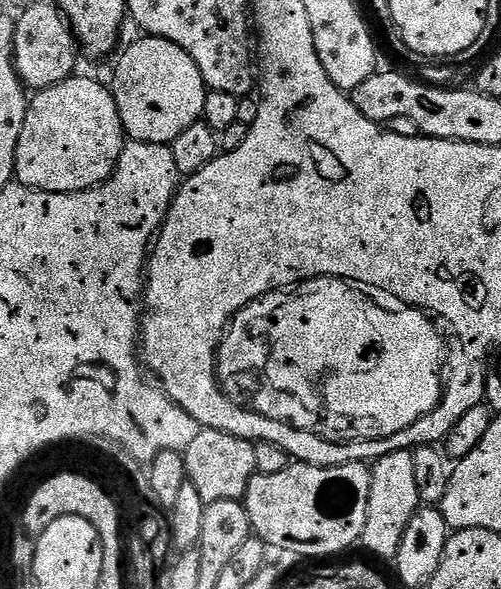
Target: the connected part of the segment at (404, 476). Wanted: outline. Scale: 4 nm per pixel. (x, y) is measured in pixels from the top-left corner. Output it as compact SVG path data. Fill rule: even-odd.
M411 450L392 451L378 458L370 469L368 519L364 523L361 548L366 548L374 557L383 557L386 563L393 562L400 539L404 539L404 527L408 527L408 519L416 515L421 505L420 491L416 491Z

